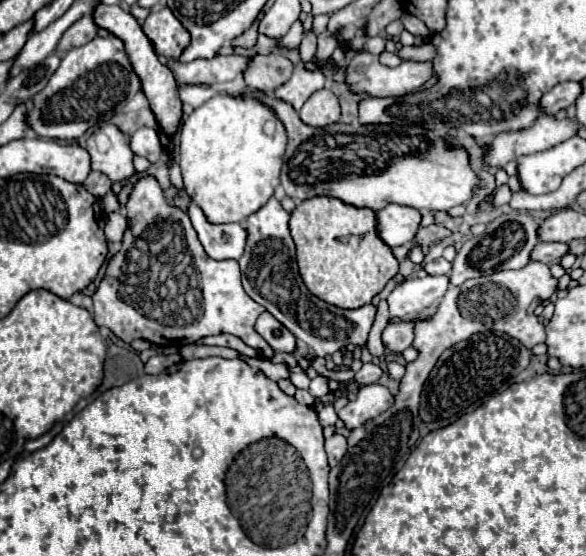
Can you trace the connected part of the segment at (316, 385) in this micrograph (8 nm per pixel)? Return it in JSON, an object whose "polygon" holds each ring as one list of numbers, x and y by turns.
{"polygon":[[317,373,317,375,311,379,309,393,311,393,313,397,325,397,325,395,327,395,327,391,329,391,329,379]]}

